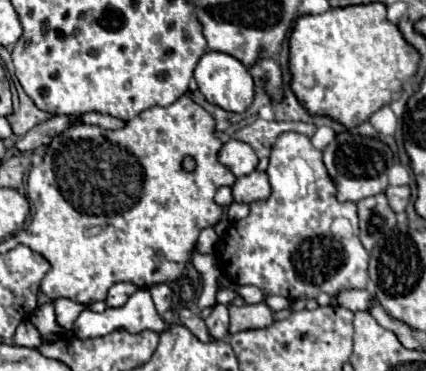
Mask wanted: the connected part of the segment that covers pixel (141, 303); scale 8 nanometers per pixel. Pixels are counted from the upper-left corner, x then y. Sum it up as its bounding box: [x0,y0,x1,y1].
[70,289,166,339]

